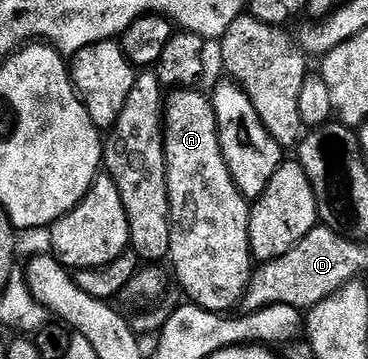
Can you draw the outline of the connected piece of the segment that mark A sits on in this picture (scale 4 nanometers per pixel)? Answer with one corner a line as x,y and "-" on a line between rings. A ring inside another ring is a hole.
200,88
173,89
163,103
163,133
172,225
169,246
172,270
181,288
188,293
187,301
191,305
215,314
235,311
243,303
254,271
248,219
250,202
238,192
222,156
211,97
203,94

